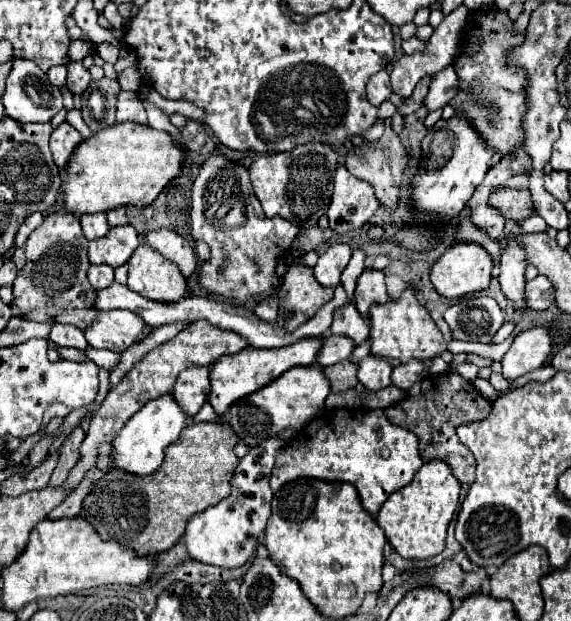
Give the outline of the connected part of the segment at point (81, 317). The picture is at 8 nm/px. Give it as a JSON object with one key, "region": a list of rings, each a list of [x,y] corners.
{"region":[[[68,310],[64,314],[56,314],[54,320],[56,322],[68,322],[68,324],[76,324],[78,328],[88,328],[90,324],[98,317],[100,310]]]}

